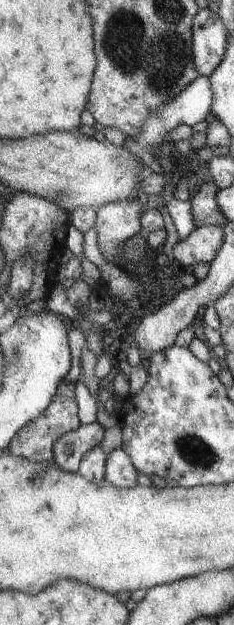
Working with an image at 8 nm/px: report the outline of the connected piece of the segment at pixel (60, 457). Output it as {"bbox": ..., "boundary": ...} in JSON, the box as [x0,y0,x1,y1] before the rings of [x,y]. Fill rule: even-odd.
{"bbox":[54,422,107,473],"boundary":[[[99,422],[80,426],[77,430],[64,434],[54,445],[54,461],[67,472],[77,473],[83,455],[101,446],[107,429]]]}

